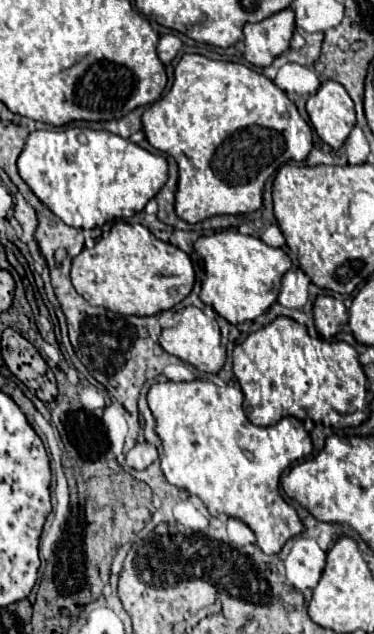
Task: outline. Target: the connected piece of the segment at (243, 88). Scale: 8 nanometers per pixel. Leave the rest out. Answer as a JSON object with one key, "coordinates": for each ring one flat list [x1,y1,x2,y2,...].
{"coordinates":[[184,55,180,59,180,63,176,65,176,71,174,71,172,89,158,103,150,105,144,111,142,125,144,125,144,133,146,133,148,143,154,149,172,155,178,163,180,179,178,179,178,193,176,193,176,213,178,213,180,219,184,219,188,223,198,223,198,221,204,221,204,219,214,217,214,215,240,215,240,213,250,213,250,211,260,209,262,207,262,189,264,189,266,179,288,161,304,161,308,157,310,149,312,149,312,129,310,129,310,125,300,117,296,105,286,97,286,93,282,89,278,89,268,77,264,77,262,73,256,73,250,67,240,65,240,63,212,61,212,59,202,57,202,55]]}

